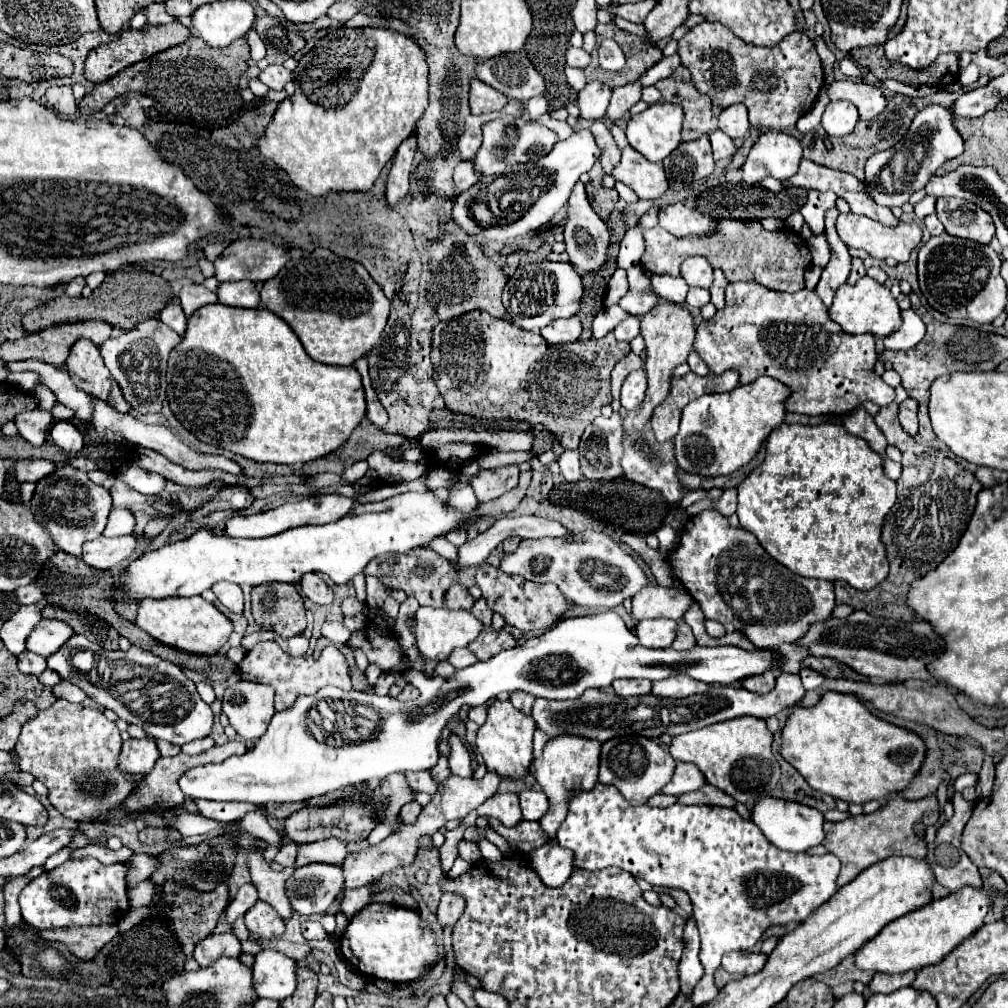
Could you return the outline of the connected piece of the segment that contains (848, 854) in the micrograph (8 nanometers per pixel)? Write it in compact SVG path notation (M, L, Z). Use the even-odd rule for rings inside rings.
M930 795L930 797L918 799L918 801L908 801L908 799L902 799L902 797L894 797L892 801L888 801L886 807L880 807L878 811L874 811L870 815L856 815L856 817L848 817L844 821L838 821L838 823L826 821L824 823L826 839L824 839L822 845L830 853L834 853L842 863L840 875L836 879L838 887L852 881L860 871L866 869L866 865L874 865L876 861L882 861L890 853L910 855L910 857L926 857L924 839L920 839L914 833L914 825L920 819L920 823L924 827L930 827L938 821L938 815L940 815L938 813L938 799L934 795Z

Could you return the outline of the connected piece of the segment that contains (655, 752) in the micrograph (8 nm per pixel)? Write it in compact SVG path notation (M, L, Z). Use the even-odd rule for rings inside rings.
M642 735L614 737L602 743L598 781L614 785L630 805L640 805L646 803L648 797L652 797L654 793L660 793L660 789L672 779L674 765L676 761L672 759L672 755L654 739Z

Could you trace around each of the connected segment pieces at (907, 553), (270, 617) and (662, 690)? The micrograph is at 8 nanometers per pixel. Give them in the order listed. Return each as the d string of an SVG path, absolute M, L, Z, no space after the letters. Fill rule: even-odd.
M867 401L863 407L874 417L880 431L886 435L890 445L896 445L902 451L902 475L898 477L898 499L890 513L886 515L884 527L882 527L882 543L886 545L888 561L890 561L890 575L886 581L882 581L878 587L866 591L866 593L850 593L850 585L836 581L836 603L846 603L852 609L864 609L868 613L880 615L880 617L892 617L902 621L912 621L916 615L906 605L906 593L916 581L916 577L922 577L930 569L934 569L946 553L950 553L972 513L976 507L976 495L982 489L980 481L976 481L974 473L970 473L966 467L956 463L954 459L946 457L942 451L934 447L926 447L918 443L914 437L910 437L902 425L898 423L896 409L898 405L892 401L890 405L879 407Z
M272 583L252 587L252 615L270 631L294 637L304 631L304 601L292 583Z
M668 677L662 681L652 681L652 691L656 697L666 697L666 699L682 699L690 697L696 693L708 691L708 685L692 679L692 677Z

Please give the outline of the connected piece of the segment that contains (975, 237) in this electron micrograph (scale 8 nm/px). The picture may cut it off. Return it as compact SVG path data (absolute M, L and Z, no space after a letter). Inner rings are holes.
M958 197L938 199L936 215L944 223L944 229L954 237L964 237L980 243L990 243L994 237L992 217L972 201Z

